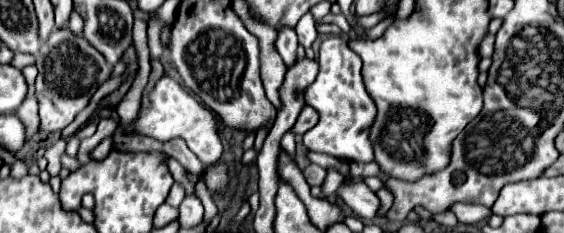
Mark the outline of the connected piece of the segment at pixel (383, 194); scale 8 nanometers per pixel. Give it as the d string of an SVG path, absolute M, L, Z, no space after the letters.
M383 186L377 192L377 196L380 200L380 210L378 211L377 217L383 217L393 204L393 194L385 186Z

